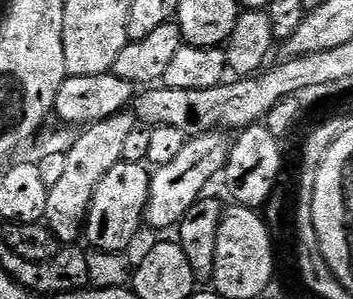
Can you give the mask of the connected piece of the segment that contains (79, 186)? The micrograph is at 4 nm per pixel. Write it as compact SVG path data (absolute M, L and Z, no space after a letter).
M131 111L117 112L97 124L87 125L84 132L66 152L66 171L59 182L49 188L46 198L46 214L43 223L55 234L61 245L72 246L81 239L84 221L88 218L88 207L94 198L94 190L110 170L122 161L122 145L126 142L130 130L138 127L138 121Z

